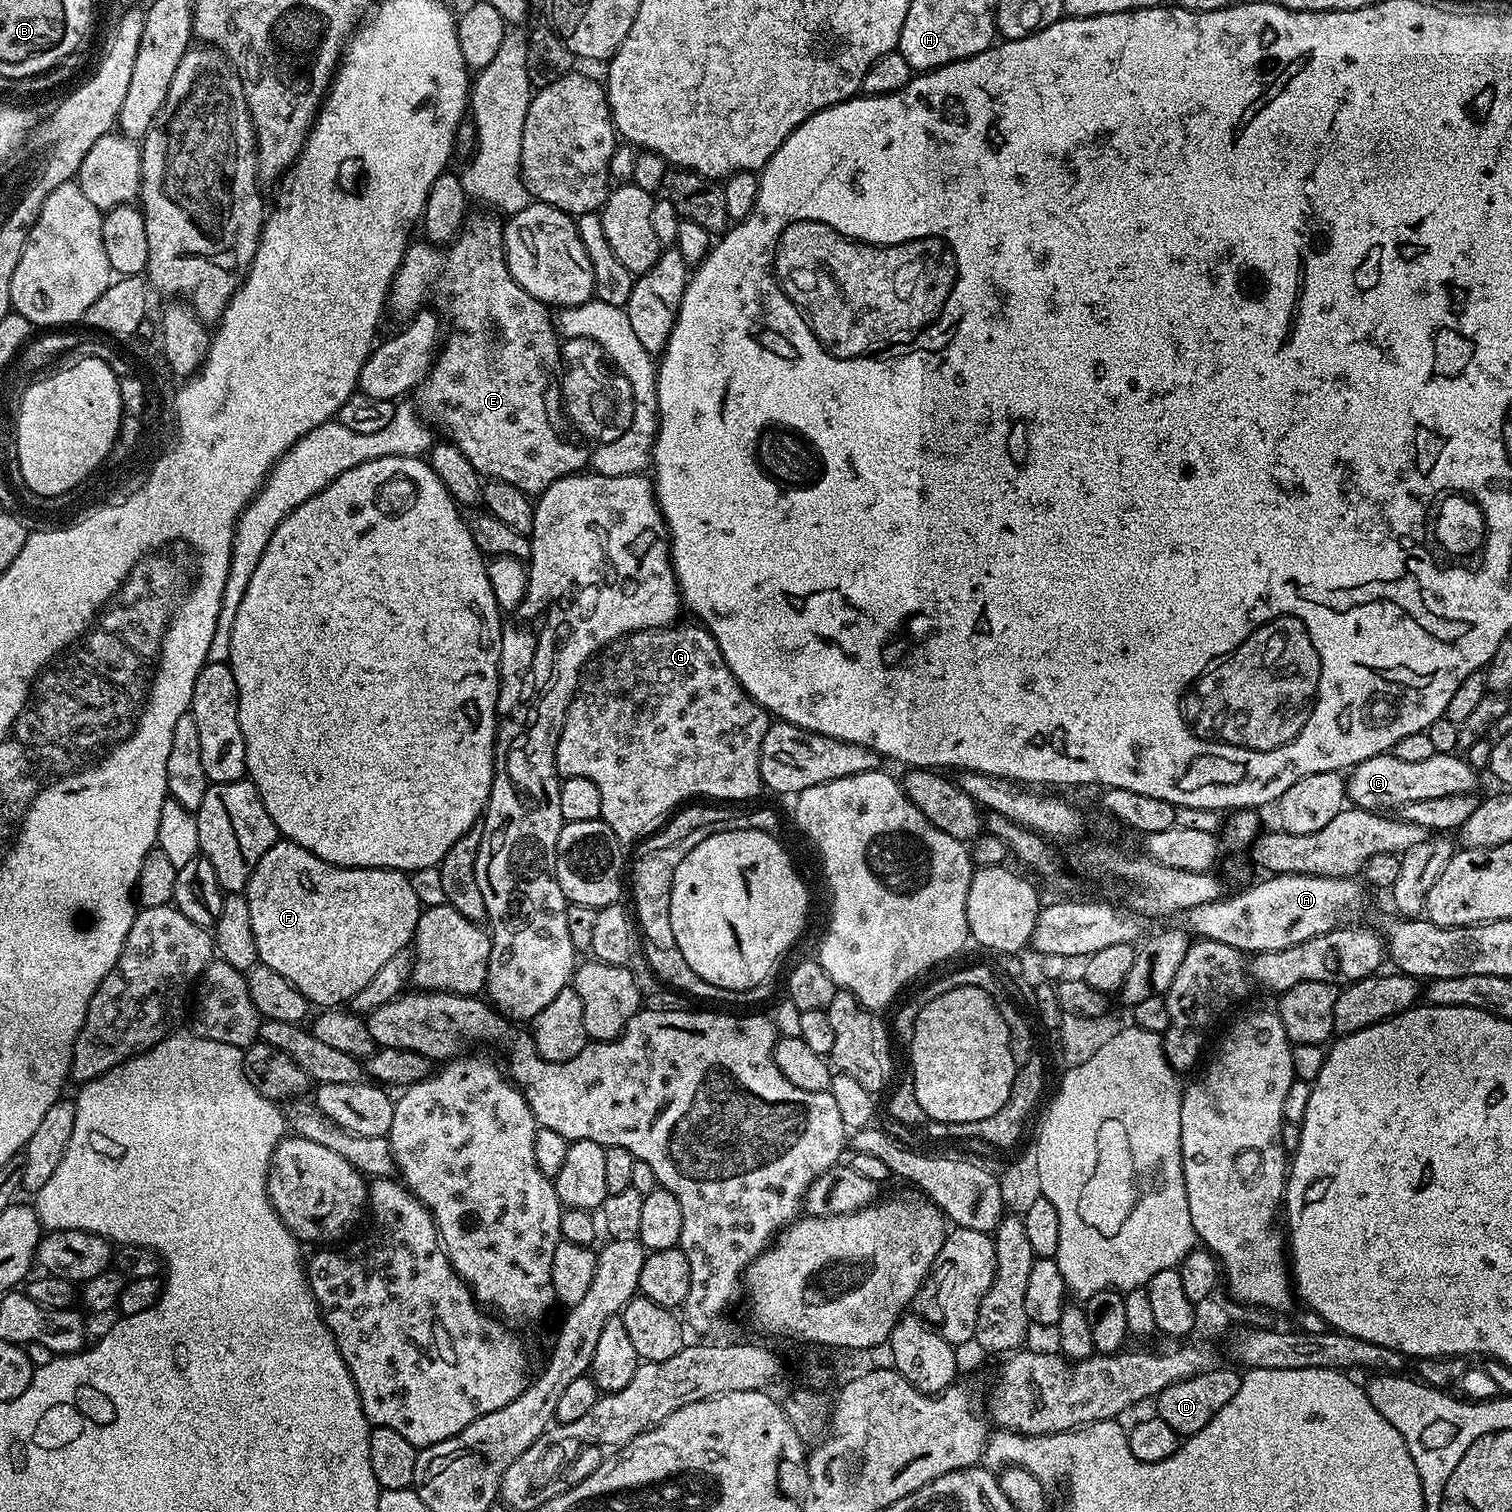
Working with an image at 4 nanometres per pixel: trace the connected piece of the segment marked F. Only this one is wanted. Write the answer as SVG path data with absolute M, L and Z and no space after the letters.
M283 838L277 839L276 844L270 846L270 850L266 850L266 854L262 854L258 866L254 866L254 874L250 874L248 879L246 897L250 910L250 925L253 926L254 942L257 943L259 963L270 966L270 970L278 970L278 974L282 974L282 978L290 981L308 999L309 1005L319 1006L321 1009L347 1005L356 997L358 990L362 990L362 986L366 986L370 982L370 978L374 978L374 974L378 974L378 970L382 970L382 965L385 962L390 962L390 958L394 958L394 954L405 951L413 943L418 918L422 911L422 905L418 902L418 894L414 894L414 886L405 873L395 872L389 868L343 868L337 864L326 862L322 858L310 854L310 850L298 846L292 840Z

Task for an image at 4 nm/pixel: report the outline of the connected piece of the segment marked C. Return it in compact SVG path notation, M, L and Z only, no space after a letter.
M1436 752L1423 762L1402 762L1402 758L1385 754L1366 758L1347 773L1349 805L1369 810L1399 809L1410 802L1423 802L1425 798L1446 798L1446 794L1475 793L1477 769L1468 765L1463 755Z

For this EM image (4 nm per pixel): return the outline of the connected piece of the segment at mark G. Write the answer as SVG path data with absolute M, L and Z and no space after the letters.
M669 626L632 632L629 636L623 636L603 649L594 660L597 668L589 667L587 669L586 675L579 682L575 696L568 703L568 713L558 738L557 772L561 777L590 778L590 782L594 782L594 786L598 786L598 794L602 794L601 817L610 826L610 830L614 830L616 839L624 846L628 846L631 840L640 842L659 832L668 823L673 813L693 798L707 798L712 802L736 802L732 800L752 800L759 792L762 792L760 751L762 750L762 738L766 738L766 730L770 723L770 713L758 702L754 702L754 698L750 698L750 694L746 694L746 690L738 682L738 678L734 678L730 666L726 666L726 662L722 658L722 650L718 650L716 639L709 634L707 628L703 626L680 627Z

